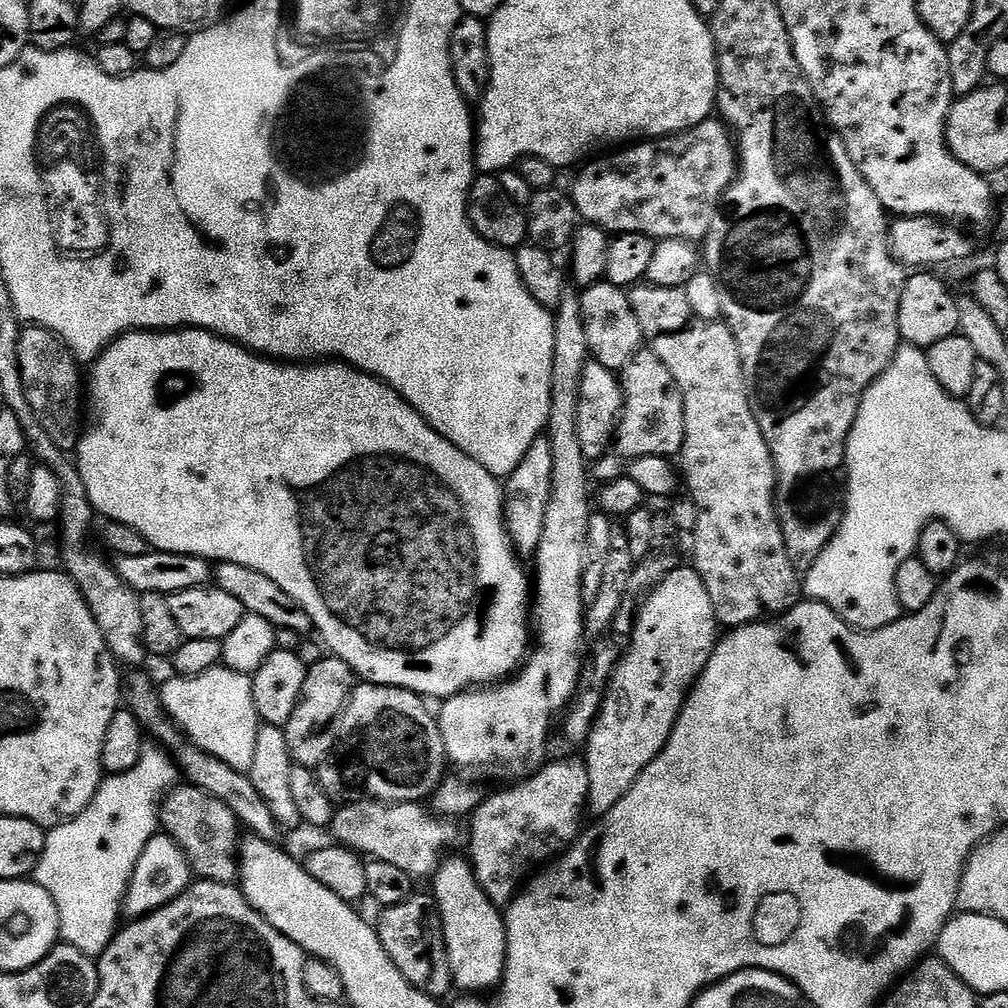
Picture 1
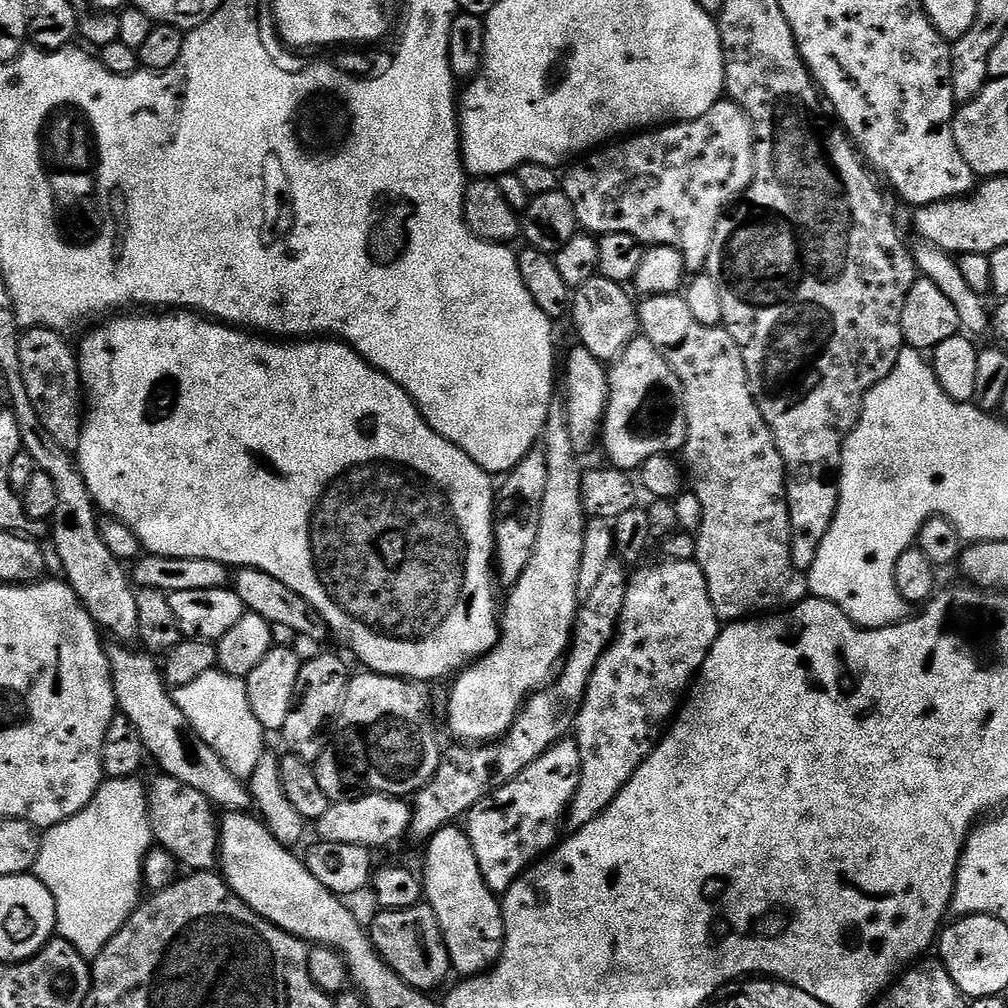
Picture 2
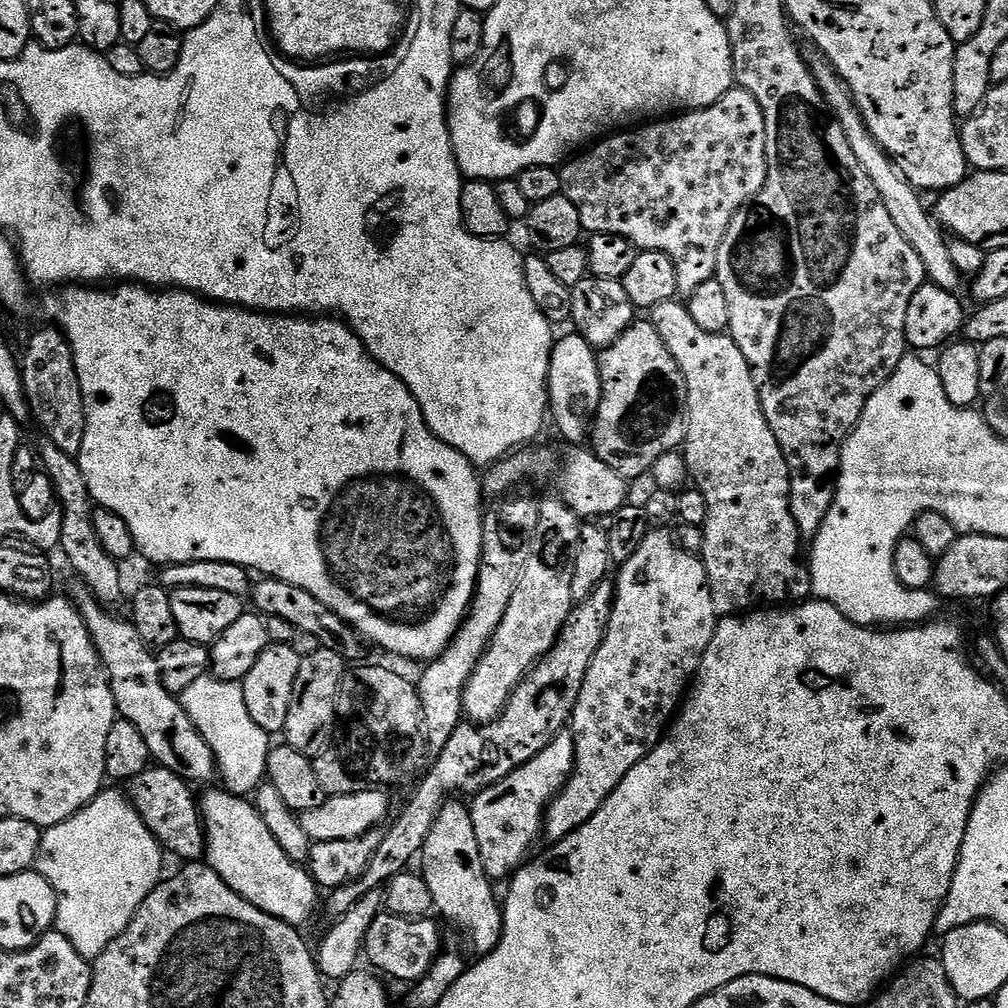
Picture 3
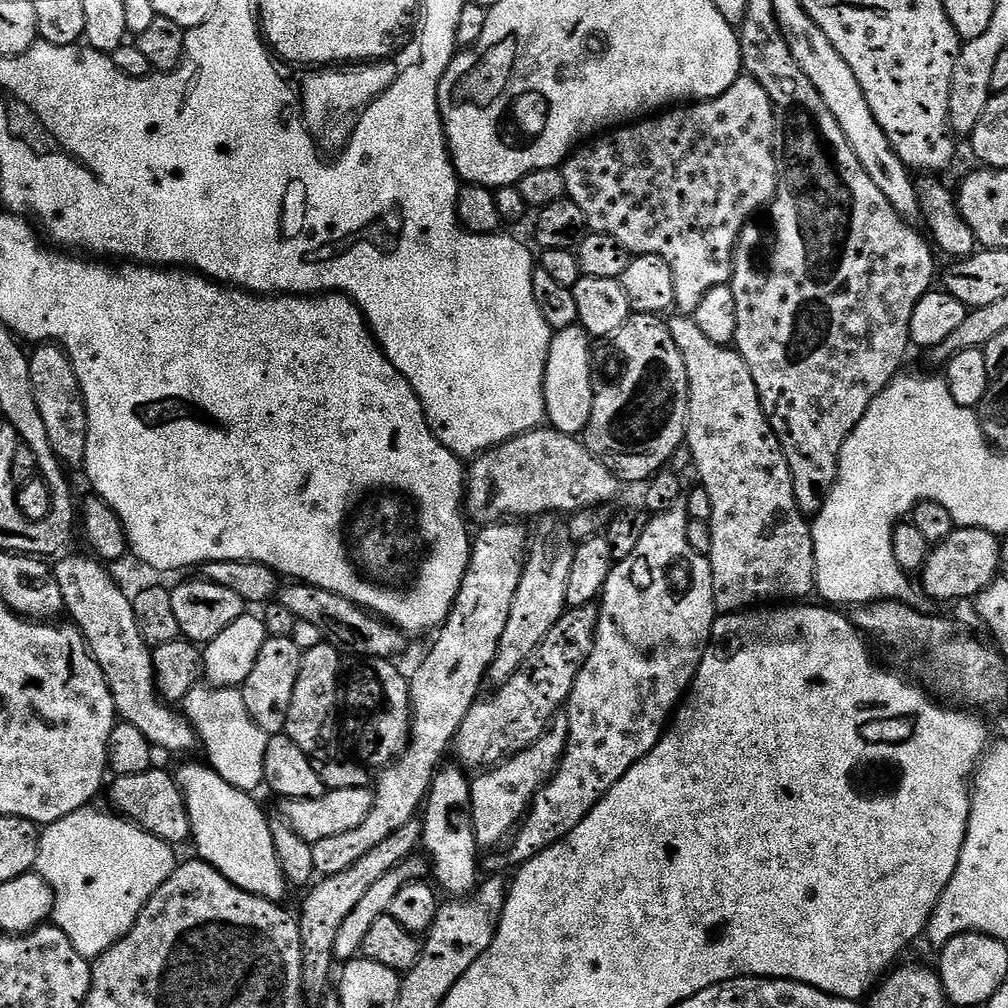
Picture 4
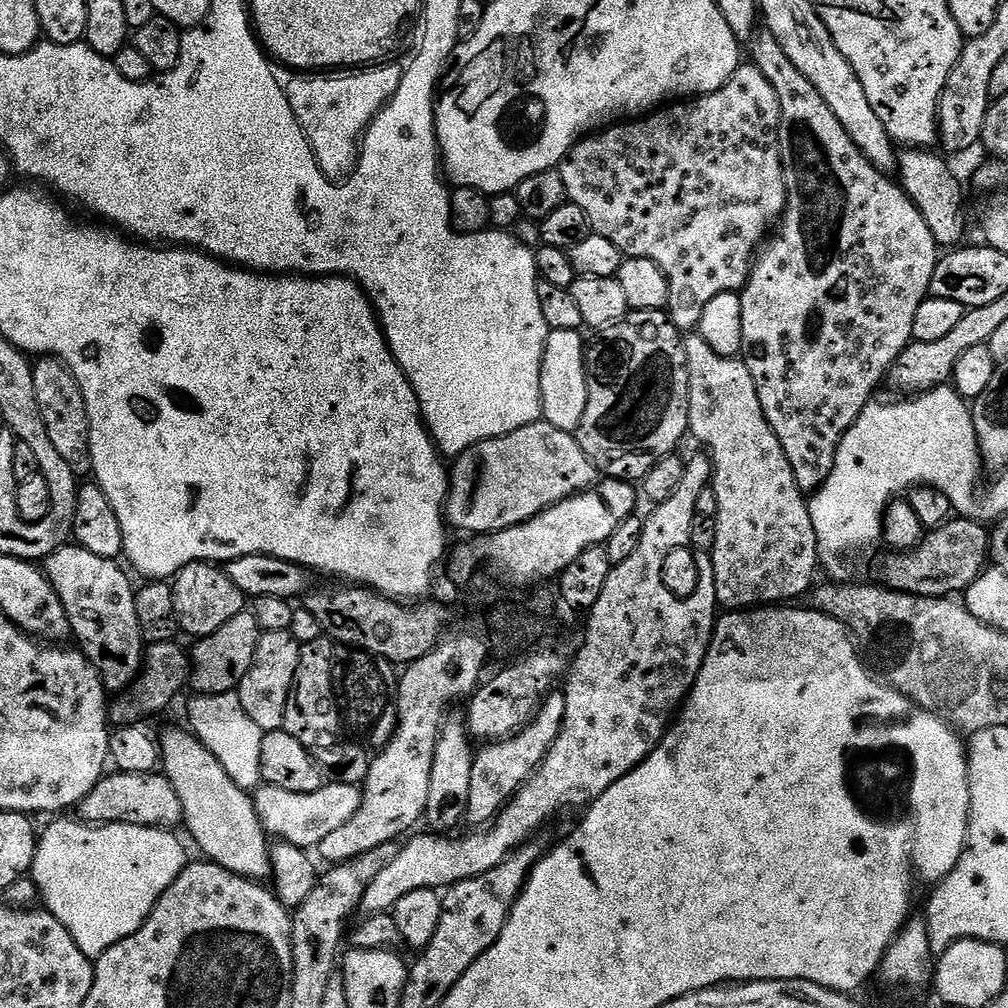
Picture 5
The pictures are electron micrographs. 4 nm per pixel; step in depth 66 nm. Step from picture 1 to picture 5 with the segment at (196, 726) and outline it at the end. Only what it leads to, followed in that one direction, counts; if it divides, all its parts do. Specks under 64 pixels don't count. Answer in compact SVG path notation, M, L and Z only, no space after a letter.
M223 692L222 694L203 694L195 697L196 704L204 708L196 708L192 716L200 720L204 716L204 732L202 739L205 746L222 762L222 770L230 774L230 778L238 781L241 788L245 790L255 790L261 787L262 781L262 738L264 731L258 726L254 726L252 719L246 715L246 710L242 710L242 702L236 692Z

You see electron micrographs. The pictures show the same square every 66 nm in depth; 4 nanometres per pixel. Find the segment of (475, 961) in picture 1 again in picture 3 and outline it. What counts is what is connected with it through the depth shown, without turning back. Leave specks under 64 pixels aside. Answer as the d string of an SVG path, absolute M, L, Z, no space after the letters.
M449 798L440 807L430 834L418 857L418 871L430 886L432 907L441 912L456 928L464 931L470 947L477 957L488 955L498 946L504 929L501 901L492 893L493 881L488 879L478 854L478 837L474 835L474 822L467 803L460 798Z

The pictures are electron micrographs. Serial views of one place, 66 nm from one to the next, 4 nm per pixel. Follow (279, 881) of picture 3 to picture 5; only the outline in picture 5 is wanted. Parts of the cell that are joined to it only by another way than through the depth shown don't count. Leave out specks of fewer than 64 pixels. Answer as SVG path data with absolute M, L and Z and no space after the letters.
M168 728L164 733L159 733L158 743L162 774L178 793L178 802L182 802L184 815L182 824L183 827L188 827L193 842L208 855L205 857L211 863L222 866L227 872L246 876L249 880L263 881L272 870L270 840L260 824L253 797L240 787L238 781L230 778L226 770L222 770L222 762L218 762L214 754L210 754L210 750L199 735L191 736L184 728Z

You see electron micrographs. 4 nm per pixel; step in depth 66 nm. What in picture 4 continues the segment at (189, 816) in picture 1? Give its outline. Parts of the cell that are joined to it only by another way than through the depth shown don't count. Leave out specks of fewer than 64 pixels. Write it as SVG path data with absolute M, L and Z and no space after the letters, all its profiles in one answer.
M153 766L148 772L116 776L113 781L113 784L111 781L106 788L106 796L108 792L113 813L123 816L142 830L154 834L159 840L165 840L173 846L179 846L183 840L187 841L191 837L192 823L188 817L186 802L171 771L163 772L160 766Z

